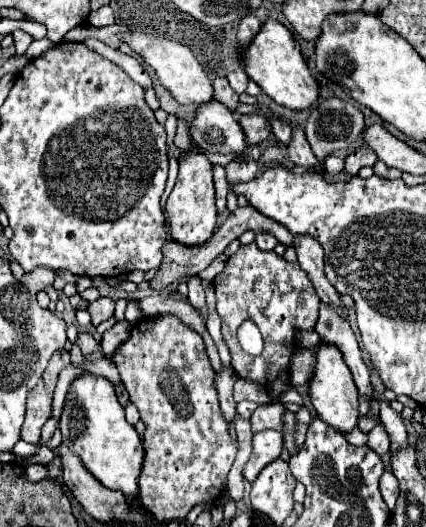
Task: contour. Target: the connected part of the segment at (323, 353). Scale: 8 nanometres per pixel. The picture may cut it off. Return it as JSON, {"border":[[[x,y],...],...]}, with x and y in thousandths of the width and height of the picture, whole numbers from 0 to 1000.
{"border":[[[758,653],[744,660],[744,691],[739,691],[739,713],[725,725],[725,755],[744,782],[744,789],[768,801],[777,812],[796,820],[824,820],[838,812],[843,801],[843,744],[833,736],[833,725],[824,721],[824,706],[815,691],[805,687],[800,668],[777,657]]]}

